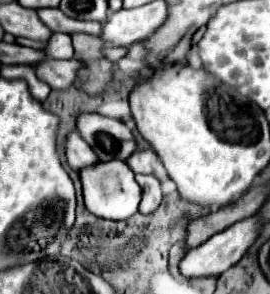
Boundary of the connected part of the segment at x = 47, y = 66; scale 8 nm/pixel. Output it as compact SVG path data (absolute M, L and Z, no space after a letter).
M45 59L41 63L35 65L37 77L41 81L45 81L51 89L69 89L75 79L77 73L81 69L81 61L79 59L69 59L69 61L55 61L55 59Z

